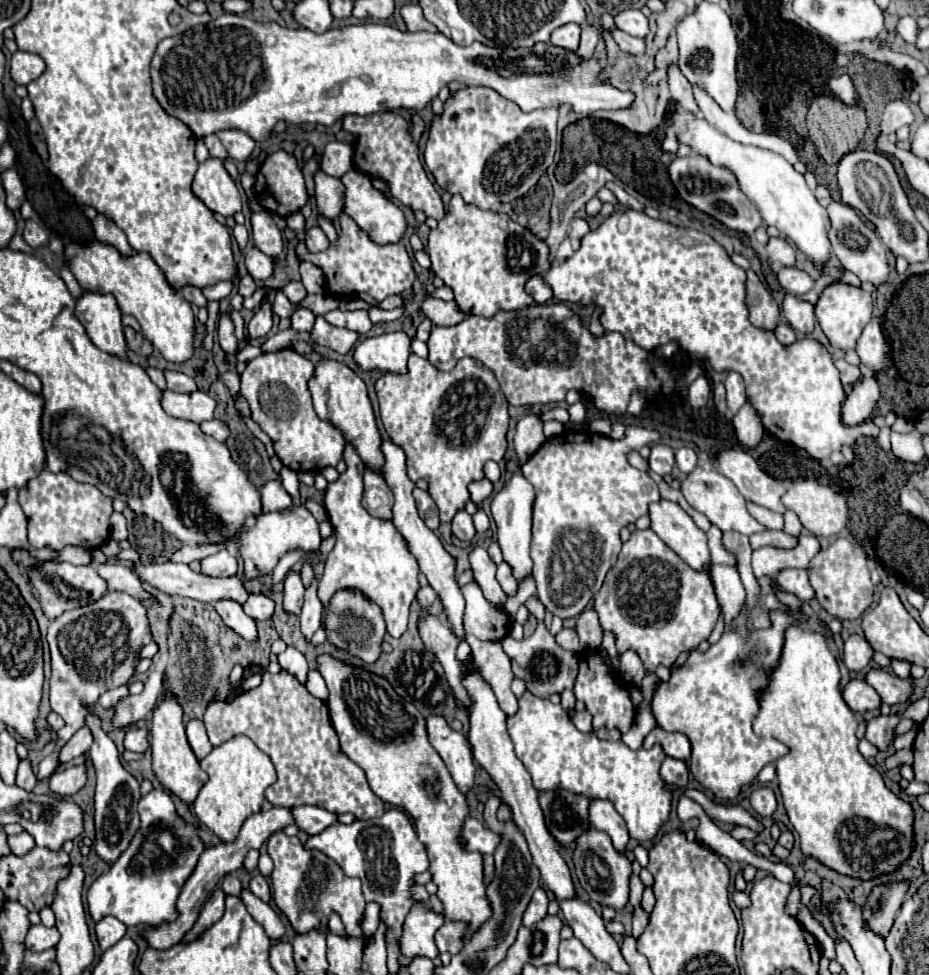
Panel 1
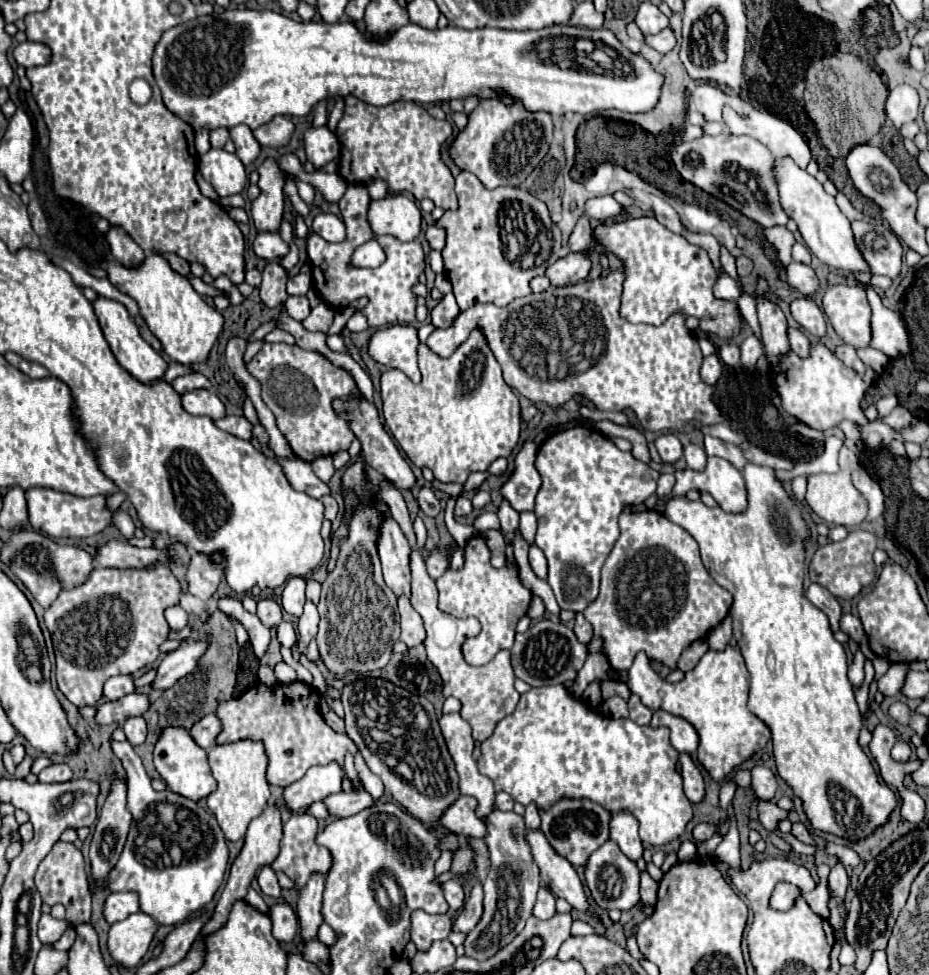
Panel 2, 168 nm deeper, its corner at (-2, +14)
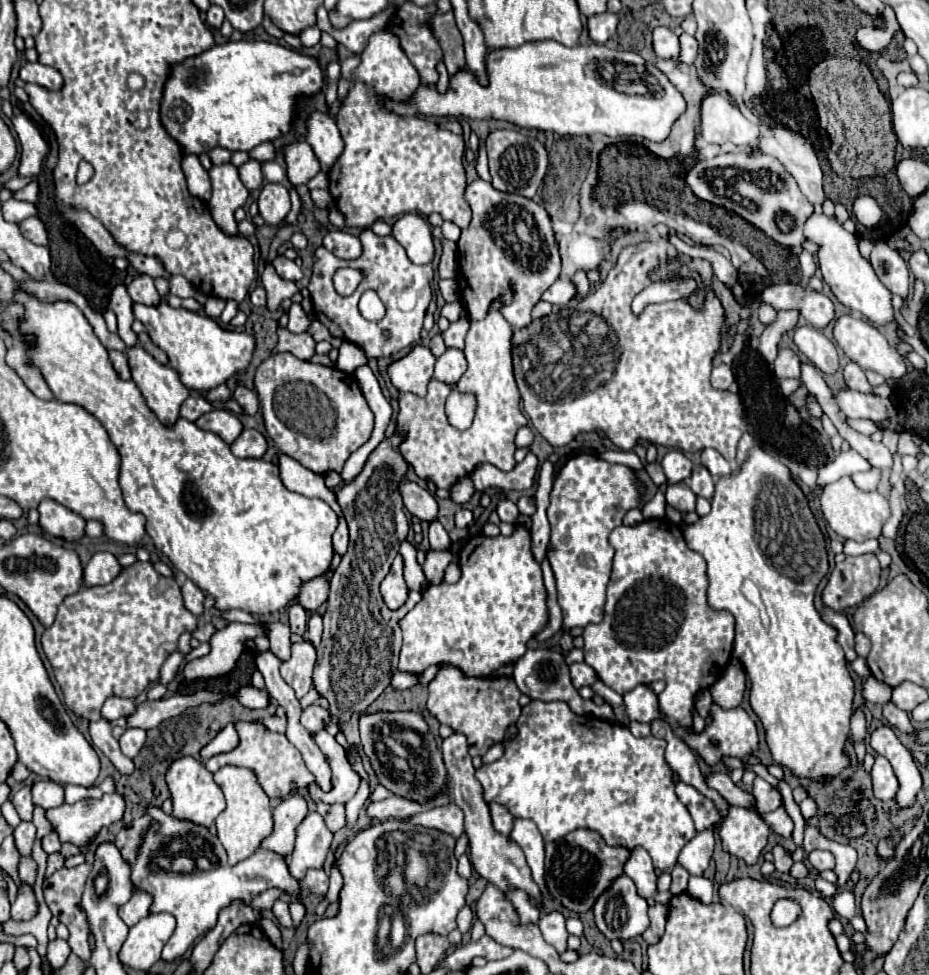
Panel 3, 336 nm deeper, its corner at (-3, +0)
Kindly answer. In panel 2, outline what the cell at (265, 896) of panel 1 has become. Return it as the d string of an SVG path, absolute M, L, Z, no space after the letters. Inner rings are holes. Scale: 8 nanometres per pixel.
M269 866L261 868L257 880L259 880L259 886L261 886L263 894L267 894L271 898L279 898L281 896L281 886L277 882L277 876L275 876L275 872Z

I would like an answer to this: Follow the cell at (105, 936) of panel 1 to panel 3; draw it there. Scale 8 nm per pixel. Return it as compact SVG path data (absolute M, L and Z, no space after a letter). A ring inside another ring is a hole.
M134 892L132 898L130 898L124 906L120 906L118 916L120 916L120 918L126 922L126 926L130 928L130 926L134 926L138 920L142 920L144 916L150 914L150 912L148 912L150 904L152 904L150 894L146 894L146 892Z

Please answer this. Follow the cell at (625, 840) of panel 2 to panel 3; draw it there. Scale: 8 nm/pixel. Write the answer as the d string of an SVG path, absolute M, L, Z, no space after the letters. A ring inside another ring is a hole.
M640 846L638 850L630 850L630 858L624 862L624 874L634 880L642 898L654 898L662 904L668 904L668 900L672 898L670 892L656 892L656 872L652 860Z

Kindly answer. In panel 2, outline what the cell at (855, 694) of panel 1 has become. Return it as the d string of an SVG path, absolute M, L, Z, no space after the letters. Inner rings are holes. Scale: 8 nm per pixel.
M891 664L887 674L879 678L877 686L885 696L897 696L905 684L905 676L909 672L909 664Z

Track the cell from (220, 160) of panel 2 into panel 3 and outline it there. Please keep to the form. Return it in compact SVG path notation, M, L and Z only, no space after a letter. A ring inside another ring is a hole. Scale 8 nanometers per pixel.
M222 164L212 166L208 174L212 182L212 198L208 202L212 218L226 234L238 234L234 210L244 206L248 200L248 190L238 178L238 168L232 164Z

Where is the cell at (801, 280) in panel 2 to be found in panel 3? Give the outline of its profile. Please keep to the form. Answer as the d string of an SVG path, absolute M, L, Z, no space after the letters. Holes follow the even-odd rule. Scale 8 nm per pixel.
M788 282L778 286L768 286L762 292L762 300L772 304L776 310L798 310L802 318L818 330L822 330L826 324L830 324L836 318L830 298L812 288L802 290L802 284Z

